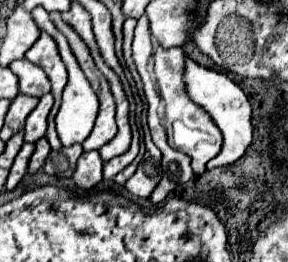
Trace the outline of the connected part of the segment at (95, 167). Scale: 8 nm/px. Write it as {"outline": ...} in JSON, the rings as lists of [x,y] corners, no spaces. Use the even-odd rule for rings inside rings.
{"outline":[[[97,150],[83,152],[81,160],[77,162],[77,170],[73,174],[73,180],[75,180],[75,184],[79,188],[91,190],[91,188],[95,188],[103,180],[101,172],[103,172],[103,160],[101,160],[99,152]]]}

